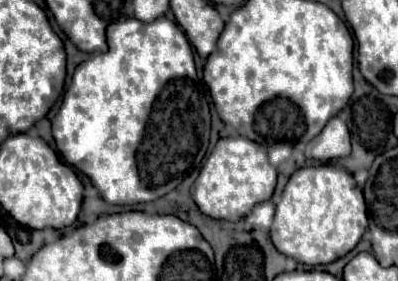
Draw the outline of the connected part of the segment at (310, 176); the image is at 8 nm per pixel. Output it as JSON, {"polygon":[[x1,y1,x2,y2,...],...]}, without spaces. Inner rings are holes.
{"polygon":[[334,165,302,167,284,187,270,237,274,247,304,265,326,265,350,253,368,227,368,211,354,177]]}

